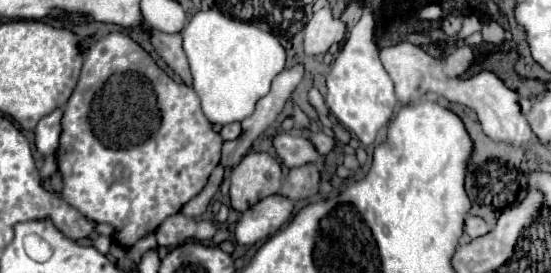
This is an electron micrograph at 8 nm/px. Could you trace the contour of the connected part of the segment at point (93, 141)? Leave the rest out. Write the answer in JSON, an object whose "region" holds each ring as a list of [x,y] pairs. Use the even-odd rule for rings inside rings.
{"region":[[[115,31],[99,39],[85,55],[79,83],[63,107],[61,139],[55,153],[63,177],[61,197],[87,219],[109,223],[115,243],[129,249],[141,237],[155,233],[165,217],[179,213],[205,187],[211,171],[219,165],[221,145],[223,139],[205,119],[195,91],[185,83],[175,83],[139,43]]]}

